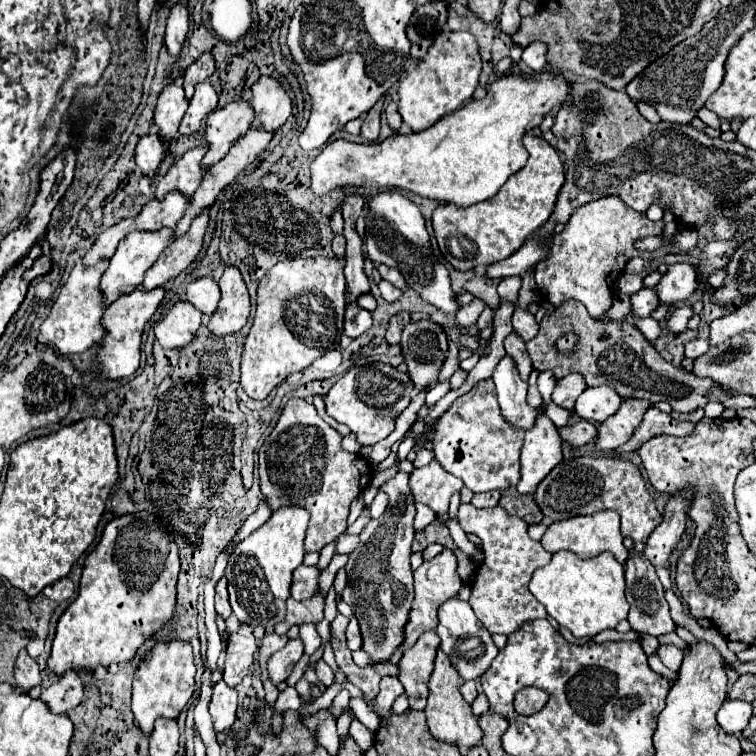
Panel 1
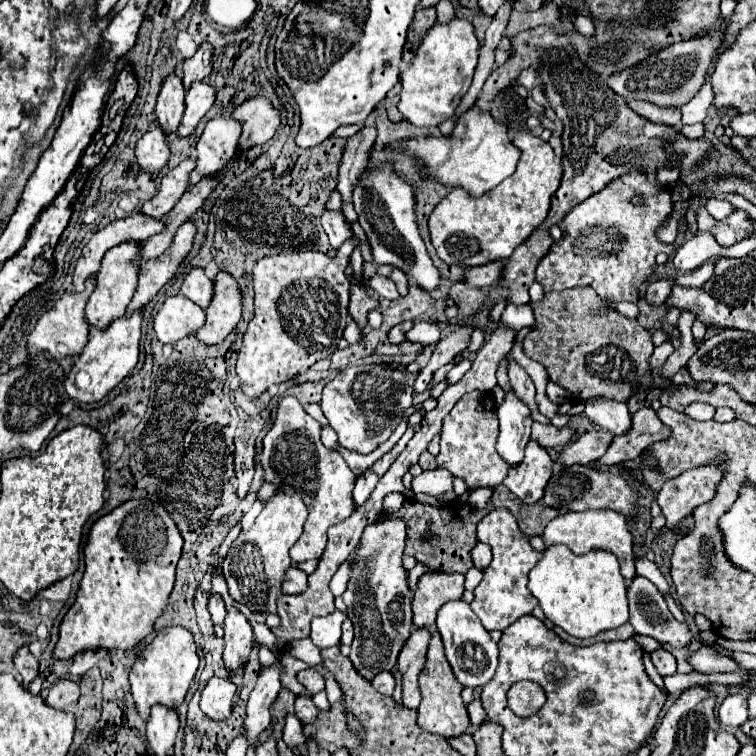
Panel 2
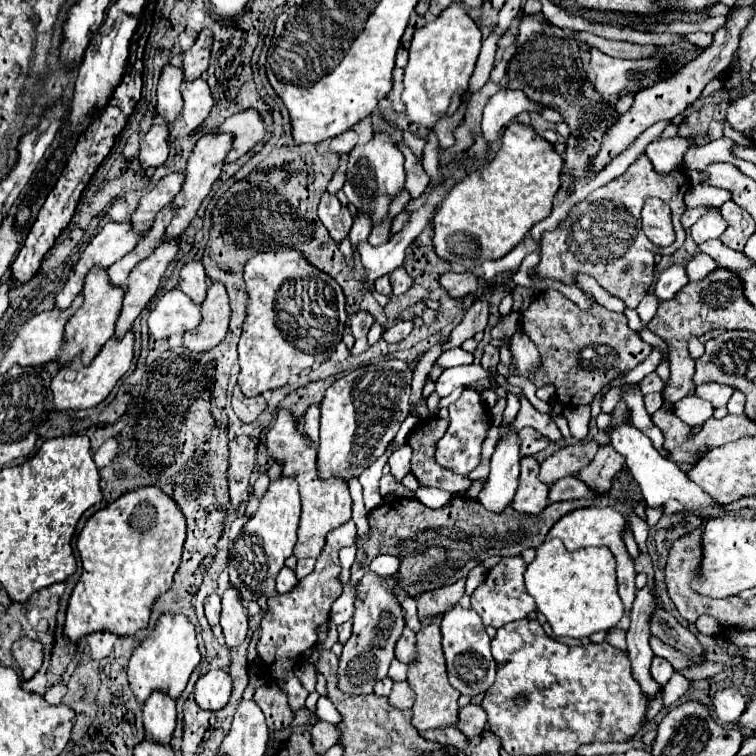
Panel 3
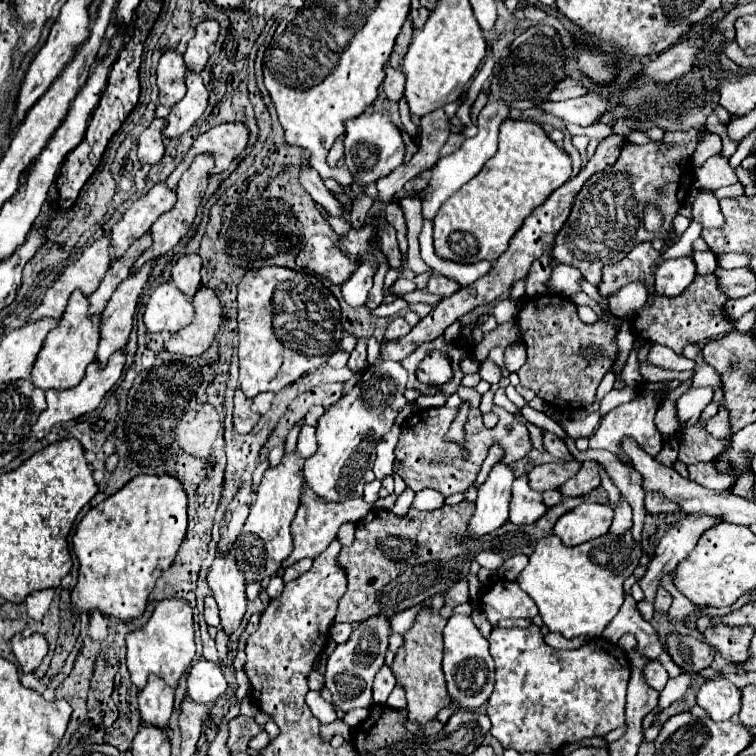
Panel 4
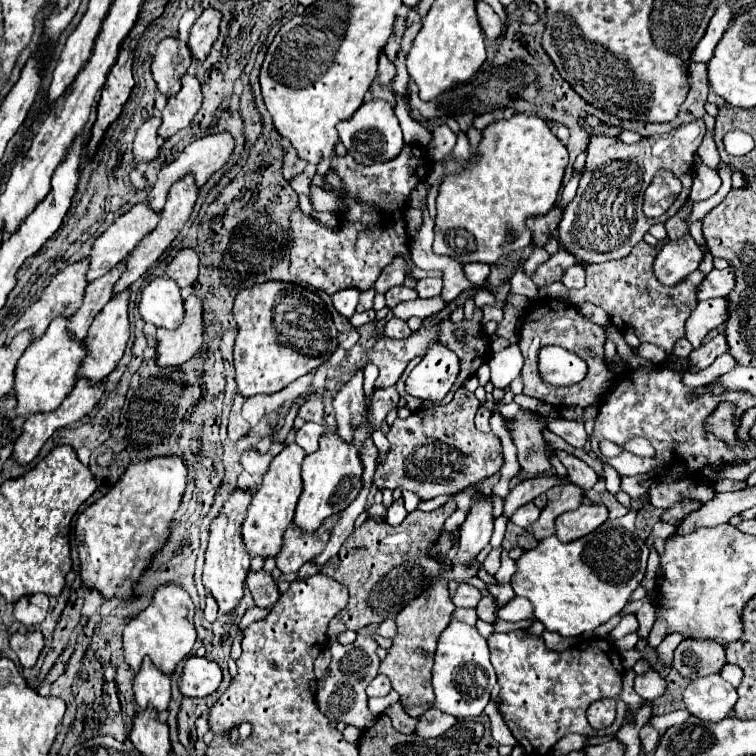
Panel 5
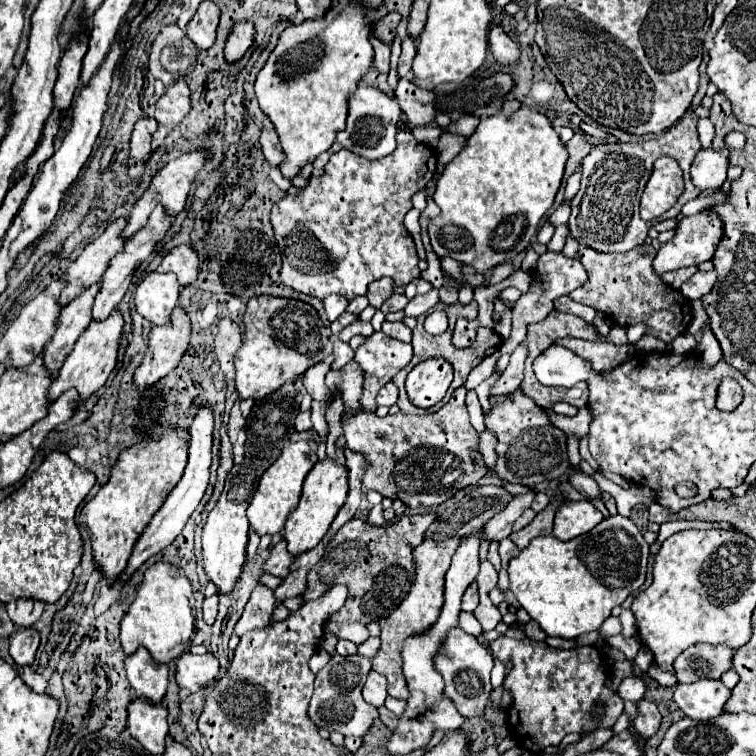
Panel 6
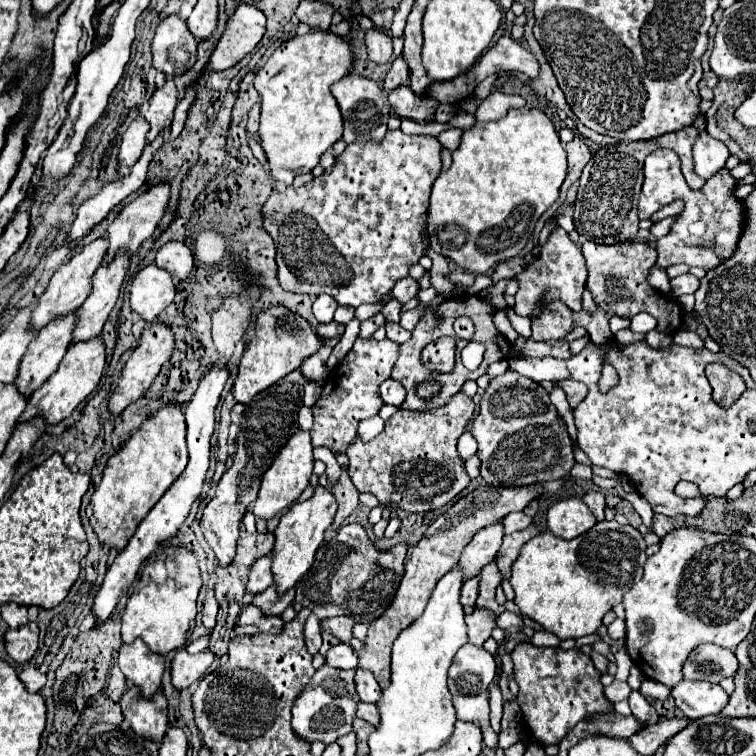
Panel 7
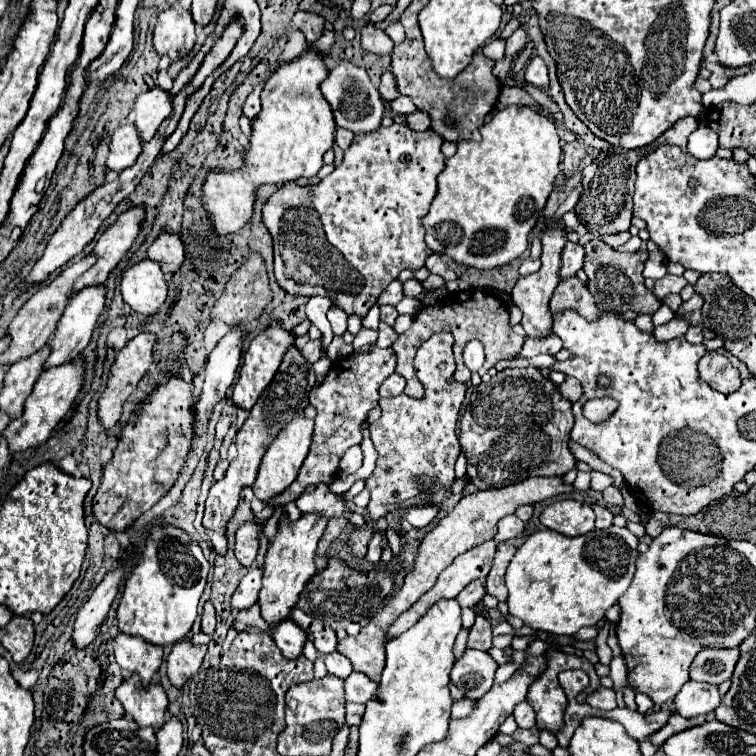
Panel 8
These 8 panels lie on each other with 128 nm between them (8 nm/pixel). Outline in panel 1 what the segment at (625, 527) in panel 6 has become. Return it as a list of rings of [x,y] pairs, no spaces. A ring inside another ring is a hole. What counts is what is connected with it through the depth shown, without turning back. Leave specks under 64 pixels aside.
[[[556,552],[548,566],[538,568],[530,580],[530,592],[544,604],[546,612],[574,636],[596,636],[602,630],[616,628],[628,618],[628,602],[624,596],[624,566],[608,552],[590,560],[582,560],[572,552]]]

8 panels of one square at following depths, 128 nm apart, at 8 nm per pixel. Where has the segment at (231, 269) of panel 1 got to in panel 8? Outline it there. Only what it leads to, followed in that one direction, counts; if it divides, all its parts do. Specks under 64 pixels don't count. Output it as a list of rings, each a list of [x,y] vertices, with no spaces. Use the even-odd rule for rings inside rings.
[[[142,332],[138,334],[126,348],[122,348],[116,356],[116,362],[112,364],[112,370],[110,370],[110,378],[108,378],[108,386],[104,390],[104,394],[100,396],[98,400],[98,418],[102,422],[104,428],[112,428],[118,424],[120,420],[120,410],[122,410],[122,404],[128,400],[128,396],[136,390],[140,378],[148,372],[148,368],[152,366],[154,362],[154,346],[156,346],[156,336],[150,334],[150,332]]]

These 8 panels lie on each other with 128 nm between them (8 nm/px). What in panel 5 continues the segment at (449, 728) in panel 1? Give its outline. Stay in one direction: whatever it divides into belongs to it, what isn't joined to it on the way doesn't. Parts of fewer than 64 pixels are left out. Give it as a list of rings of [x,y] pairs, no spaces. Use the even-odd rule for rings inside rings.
[[[436,576],[436,580],[432,580],[432,588],[428,588],[428,592],[420,596],[420,600],[412,600],[408,608],[398,612],[398,634],[394,638],[394,646],[388,650],[388,656],[380,664],[380,672],[390,678],[392,688],[400,694],[400,702],[404,708],[434,704],[436,696],[432,688],[432,666],[436,656],[436,642],[446,624],[452,620],[452,612],[454,604],[448,594],[446,578],[442,576]]]

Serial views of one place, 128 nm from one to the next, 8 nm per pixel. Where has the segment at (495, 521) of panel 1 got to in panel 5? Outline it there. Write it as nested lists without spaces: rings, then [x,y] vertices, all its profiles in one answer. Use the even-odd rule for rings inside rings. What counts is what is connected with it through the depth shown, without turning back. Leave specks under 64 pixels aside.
[[[514,596],[510,602],[506,602],[498,610],[498,618],[508,620],[508,622],[520,622],[520,620],[534,618],[534,610],[532,610],[532,604],[528,600],[524,600],[520,596]]]

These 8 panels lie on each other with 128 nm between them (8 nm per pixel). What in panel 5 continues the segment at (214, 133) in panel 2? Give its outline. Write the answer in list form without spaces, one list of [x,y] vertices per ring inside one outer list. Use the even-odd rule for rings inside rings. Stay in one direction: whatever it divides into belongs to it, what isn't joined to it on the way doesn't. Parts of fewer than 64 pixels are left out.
[[[194,174],[182,176],[182,178],[170,188],[166,206],[164,206],[164,210],[162,210],[162,220],[160,220],[158,226],[156,226],[148,236],[144,236],[144,238],[140,240],[140,244],[134,248],[132,256],[128,258],[128,264],[126,264],[124,274],[120,276],[120,280],[118,280],[116,286],[114,286],[114,294],[116,294],[116,292],[122,292],[122,290],[126,290],[130,284],[134,284],[134,282],[136,282],[140,276],[144,276],[144,272],[162,256],[162,252],[172,244],[172,240],[176,238],[176,234],[178,234],[178,232],[184,228],[184,224],[188,222],[188,218],[190,218],[190,214],[192,214],[192,208],[194,208],[196,200],[198,200],[198,194],[200,194],[200,186],[196,184]]]

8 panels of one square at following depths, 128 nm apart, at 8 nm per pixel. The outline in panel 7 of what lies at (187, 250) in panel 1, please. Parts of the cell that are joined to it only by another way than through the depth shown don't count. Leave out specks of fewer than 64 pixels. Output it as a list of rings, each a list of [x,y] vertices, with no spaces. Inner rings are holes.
[[[100,336],[72,344],[68,348],[66,356],[62,358],[58,370],[30,396],[28,408],[24,410],[24,416],[20,418],[20,422],[36,418],[38,414],[42,414],[48,424],[56,424],[56,422],[68,418],[78,408],[78,404],[84,402],[90,396],[90,392],[98,386],[104,366],[106,366],[106,346]]]

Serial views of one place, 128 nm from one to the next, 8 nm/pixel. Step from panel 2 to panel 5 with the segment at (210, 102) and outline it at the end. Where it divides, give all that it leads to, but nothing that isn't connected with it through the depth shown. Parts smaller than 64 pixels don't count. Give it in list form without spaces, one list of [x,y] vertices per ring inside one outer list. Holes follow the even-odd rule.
[[[186,74],[182,80],[182,90],[176,96],[168,98],[168,104],[162,112],[162,126],[158,128],[158,136],[166,140],[174,136],[178,130],[188,128],[196,112],[200,110],[202,100],[204,94],[198,78]]]

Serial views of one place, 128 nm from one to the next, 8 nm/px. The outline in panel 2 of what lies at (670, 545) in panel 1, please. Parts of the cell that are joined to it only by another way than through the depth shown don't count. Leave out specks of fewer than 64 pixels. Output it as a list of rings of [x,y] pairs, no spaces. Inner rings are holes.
[[[714,460],[708,466],[688,470],[668,480],[656,496],[656,502],[666,518],[666,526],[660,530],[660,534],[666,534],[686,516],[690,516],[696,506],[708,502],[714,496],[720,478],[722,474],[718,470],[718,460]]]

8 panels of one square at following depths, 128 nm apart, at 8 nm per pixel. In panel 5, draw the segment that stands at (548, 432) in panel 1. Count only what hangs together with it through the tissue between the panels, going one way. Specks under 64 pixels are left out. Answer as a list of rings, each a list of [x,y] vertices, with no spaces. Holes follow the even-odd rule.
[[[528,502],[528,504],[524,504],[522,508],[518,508],[514,514],[512,514],[512,522],[516,524],[516,526],[530,526],[532,522],[536,522],[538,520],[538,516],[540,516],[540,508],[536,508],[534,506],[534,502]]]

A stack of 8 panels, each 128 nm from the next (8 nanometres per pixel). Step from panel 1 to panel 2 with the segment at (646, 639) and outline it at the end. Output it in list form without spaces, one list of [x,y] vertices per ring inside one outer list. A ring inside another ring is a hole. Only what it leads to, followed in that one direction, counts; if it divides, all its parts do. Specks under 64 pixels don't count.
[[[648,652],[643,653],[643,663],[644,663],[646,673],[648,674],[648,676],[650,676],[650,679],[659,688],[662,688],[662,690],[664,690],[664,692],[666,692],[666,694],[669,695],[669,692],[666,690],[666,688],[664,686],[663,678],[658,674],[655,666],[653,665],[653,663],[651,661],[650,653],[648,653]]]

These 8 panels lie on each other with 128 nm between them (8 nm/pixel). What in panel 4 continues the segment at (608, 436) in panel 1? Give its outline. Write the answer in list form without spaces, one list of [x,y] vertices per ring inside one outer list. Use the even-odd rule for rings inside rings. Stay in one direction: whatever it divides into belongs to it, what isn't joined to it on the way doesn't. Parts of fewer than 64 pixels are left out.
[[[568,460],[568,462],[548,462],[534,466],[528,472],[530,484],[538,492],[546,492],[552,488],[560,488],[566,480],[570,480],[578,470],[582,462],[580,460]]]

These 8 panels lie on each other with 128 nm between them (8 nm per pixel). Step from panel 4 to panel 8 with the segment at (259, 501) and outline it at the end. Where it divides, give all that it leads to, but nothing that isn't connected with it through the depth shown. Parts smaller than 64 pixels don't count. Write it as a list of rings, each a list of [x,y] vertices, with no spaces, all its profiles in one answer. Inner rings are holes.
[[[298,416],[294,418],[282,432],[280,436],[274,440],[274,444],[268,448],[268,452],[264,454],[264,462],[260,464],[260,472],[258,472],[258,478],[256,478],[256,484],[252,486],[254,490],[254,496],[258,500],[262,500],[264,504],[268,504],[272,498],[276,498],[278,494],[282,494],[298,476],[300,472],[300,466],[308,454],[308,448],[310,448],[310,440],[312,440],[312,428],[314,428],[314,422],[312,420],[306,420],[304,416]]]

